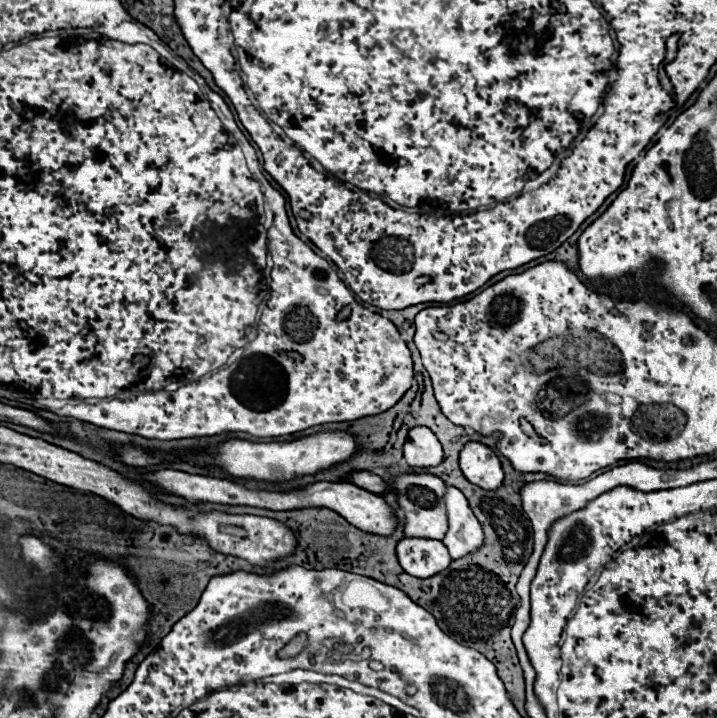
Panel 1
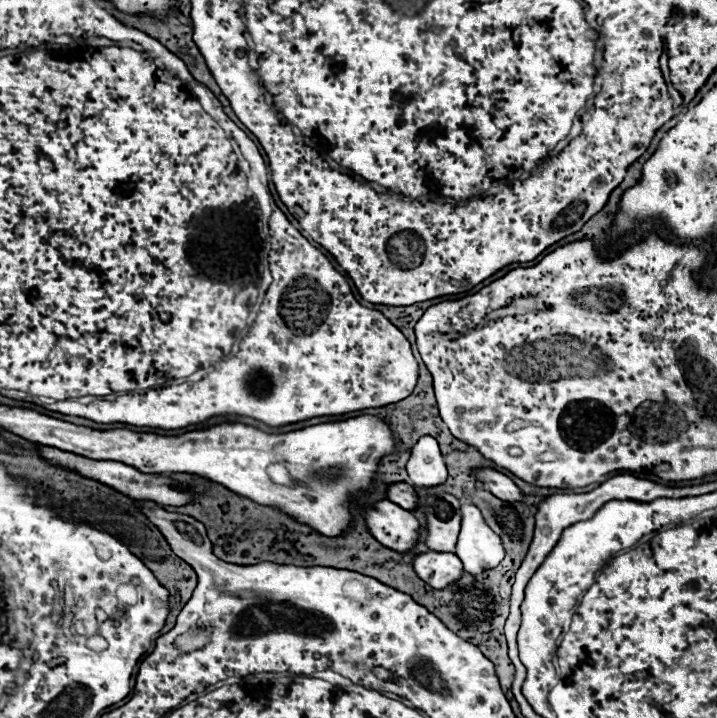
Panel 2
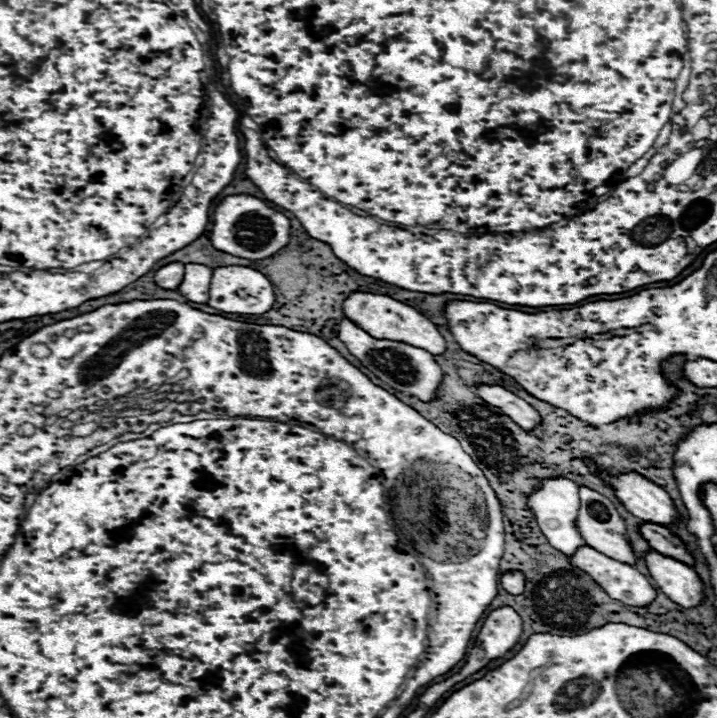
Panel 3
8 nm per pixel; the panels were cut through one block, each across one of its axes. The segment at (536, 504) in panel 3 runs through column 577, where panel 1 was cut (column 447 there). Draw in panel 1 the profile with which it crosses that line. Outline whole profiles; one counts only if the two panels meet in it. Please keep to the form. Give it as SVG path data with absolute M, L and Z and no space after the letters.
M446 486L444 494L446 514L448 514L448 532L442 538L442 544L448 548L450 556L462 558L484 544L484 534L480 522L472 514L466 496L452 486Z

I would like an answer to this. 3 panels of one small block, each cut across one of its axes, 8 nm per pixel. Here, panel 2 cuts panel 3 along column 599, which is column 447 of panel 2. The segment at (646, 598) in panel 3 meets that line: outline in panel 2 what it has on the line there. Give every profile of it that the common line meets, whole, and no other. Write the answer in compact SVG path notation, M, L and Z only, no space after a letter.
M428 550L416 554L412 566L414 572L432 588L446 588L452 580L458 580L462 576L462 564L452 552Z

